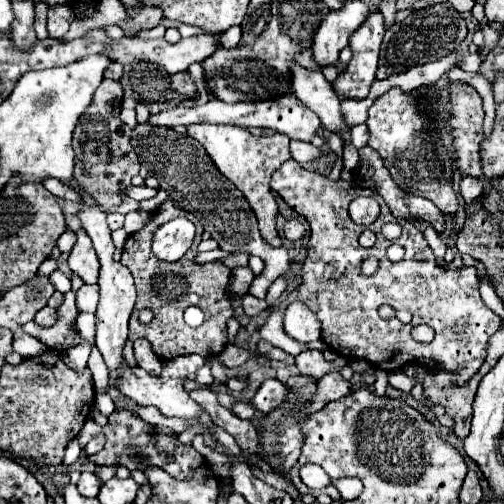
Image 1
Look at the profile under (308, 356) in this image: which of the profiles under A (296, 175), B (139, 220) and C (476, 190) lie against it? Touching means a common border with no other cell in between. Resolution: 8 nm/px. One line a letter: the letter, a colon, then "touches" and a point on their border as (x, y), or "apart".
A: touches (344, 357)
B: apart
C: apart

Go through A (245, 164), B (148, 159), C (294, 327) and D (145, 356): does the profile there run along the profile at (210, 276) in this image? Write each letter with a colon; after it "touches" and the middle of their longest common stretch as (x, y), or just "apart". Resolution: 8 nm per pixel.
A: apart
B: touches (196, 216)
C: apart
D: touches (151, 348)

